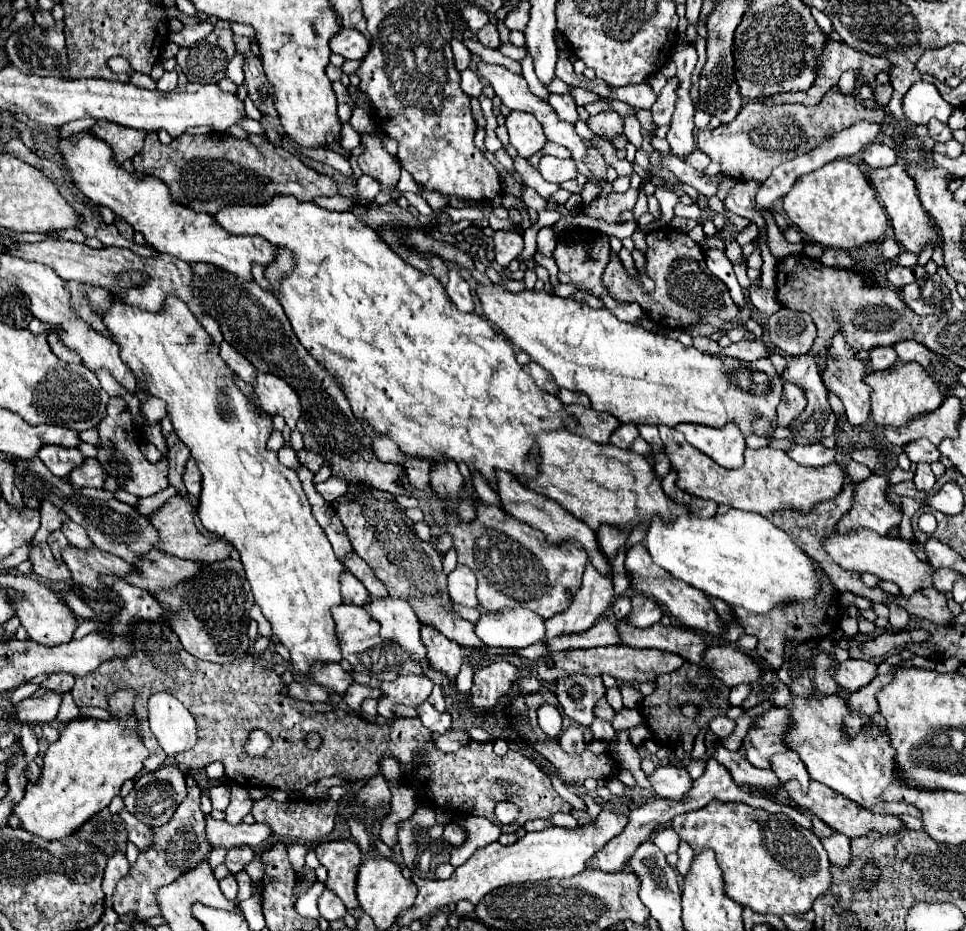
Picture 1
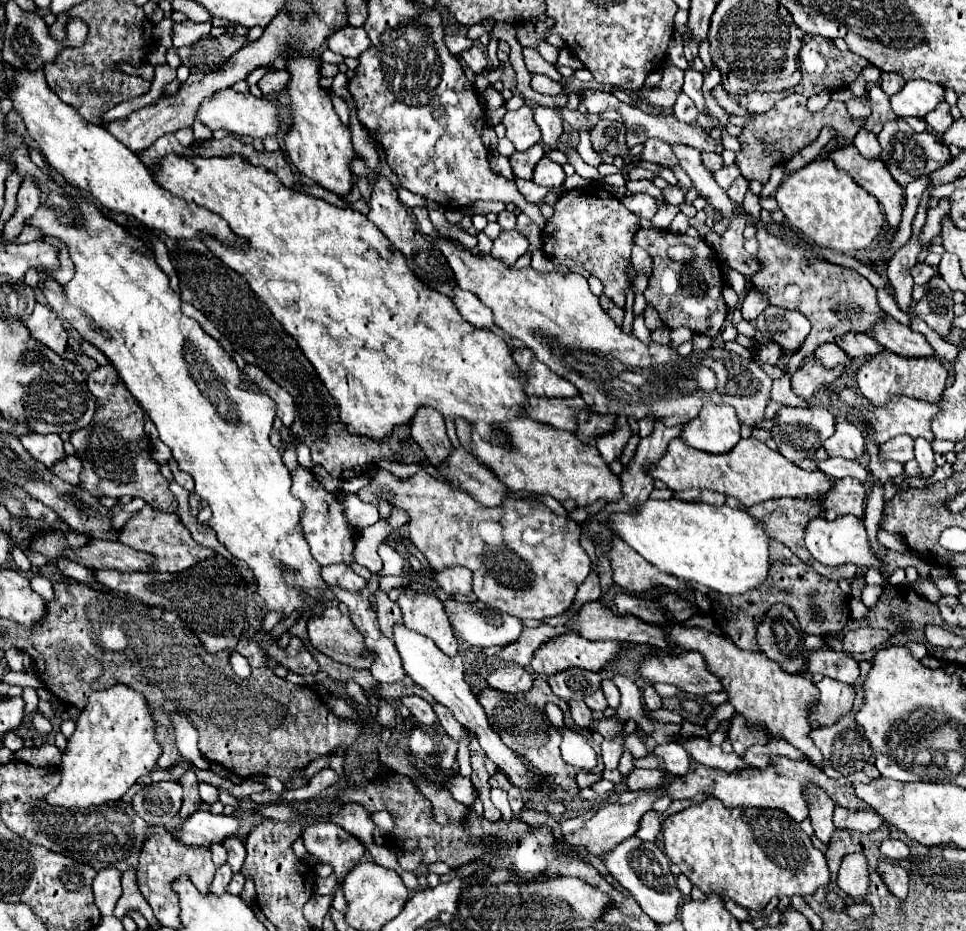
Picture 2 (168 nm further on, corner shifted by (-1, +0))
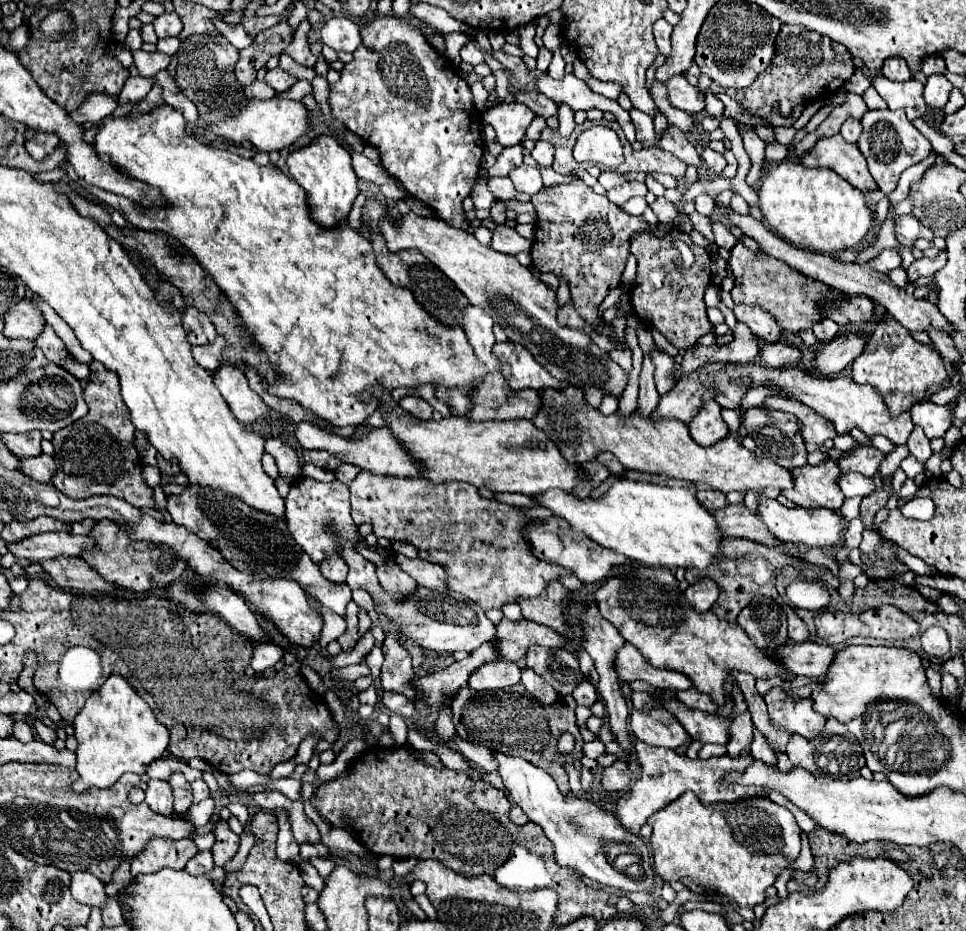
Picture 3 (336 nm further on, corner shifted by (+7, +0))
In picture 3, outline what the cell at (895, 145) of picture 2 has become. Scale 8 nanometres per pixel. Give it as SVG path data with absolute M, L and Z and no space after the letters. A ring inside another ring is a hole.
M874 109L866 111L860 119L862 123L862 135L858 139L858 145L862 145L862 153L868 161L868 169L878 183L880 191L886 193L886 199L881 200L875 206L875 217L880 226L886 220L889 208L888 196L898 185L900 173L908 169L910 165L916 165L924 161L930 155L930 141L906 119L904 111L890 111L890 109Z

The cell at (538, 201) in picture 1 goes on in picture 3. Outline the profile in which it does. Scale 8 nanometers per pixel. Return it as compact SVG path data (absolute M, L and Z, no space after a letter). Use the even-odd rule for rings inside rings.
M494 177L488 179L488 189L494 193L496 199L514 199L516 197L516 189L512 185L512 181L508 177Z

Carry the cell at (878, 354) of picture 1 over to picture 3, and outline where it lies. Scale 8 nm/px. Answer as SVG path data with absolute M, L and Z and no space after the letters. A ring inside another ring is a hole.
M822 319L822 321L818 321L814 327L812 327L812 331L814 331L814 335L816 335L816 339L818 341L832 341L834 337L836 337L836 333L838 333L838 327L836 327L836 323L832 321L832 319Z

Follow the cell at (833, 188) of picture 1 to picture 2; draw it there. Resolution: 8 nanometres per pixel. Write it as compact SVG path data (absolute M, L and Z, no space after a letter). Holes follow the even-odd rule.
M816 159L800 171L790 173L788 181L782 181L774 197L792 229L800 231L806 239L840 253L868 247L884 225L884 213L880 211L876 197L862 189L850 173L838 169L830 159Z

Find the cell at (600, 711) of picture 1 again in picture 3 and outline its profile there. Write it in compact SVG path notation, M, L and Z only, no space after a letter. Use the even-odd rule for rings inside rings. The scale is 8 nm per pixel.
M582 681L576 689L574 689L574 699L578 705L586 705L586 707L592 707L592 703L598 699L596 697L596 687L588 681Z

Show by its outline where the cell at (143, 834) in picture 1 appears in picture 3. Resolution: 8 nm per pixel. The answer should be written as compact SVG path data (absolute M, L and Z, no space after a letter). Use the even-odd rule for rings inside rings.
M152 837L142 853L132 859L132 875L156 873L162 867L184 869L184 865L198 853L190 837L172 841L166 837Z

